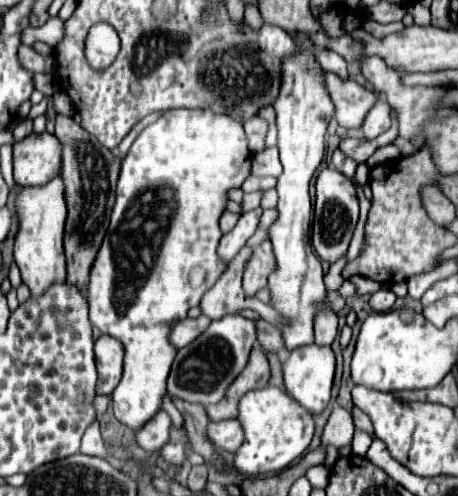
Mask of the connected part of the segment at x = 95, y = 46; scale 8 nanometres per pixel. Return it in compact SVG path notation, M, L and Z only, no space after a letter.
M97 23L85 39L85 59L93 71L105 71L119 53L119 35L109 23Z

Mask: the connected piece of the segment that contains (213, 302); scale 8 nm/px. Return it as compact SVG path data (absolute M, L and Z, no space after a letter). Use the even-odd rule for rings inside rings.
M243 247L227 263L229 267L223 271L219 281L203 295L199 307L205 315L209 315L209 319L221 319L223 315L235 315L241 309L253 309L253 311L261 313L261 317L265 321L279 327L281 315L275 313L275 309L261 303L259 299L249 299L243 293L241 279L243 279L243 271L245 271L245 265L249 263L251 255L253 255L253 247Z

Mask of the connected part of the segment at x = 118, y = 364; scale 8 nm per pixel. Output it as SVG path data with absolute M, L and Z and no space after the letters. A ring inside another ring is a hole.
M101 335L95 341L95 361L97 361L97 393L111 395L123 373L123 347L115 337Z

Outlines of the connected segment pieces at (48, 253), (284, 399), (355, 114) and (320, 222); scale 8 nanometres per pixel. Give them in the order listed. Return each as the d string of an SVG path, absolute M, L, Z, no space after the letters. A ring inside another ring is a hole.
M57 175L47 185L23 187L15 199L15 211L19 231L15 237L15 261L21 269L23 283L29 285L31 295L45 293L55 281L65 279L65 255L63 255L63 231L67 219L67 201L63 177Z
M265 387L243 395L237 419L245 429L245 443L235 453L233 471L243 477L263 477L285 469L309 447L315 431L313 413L301 407L287 391L279 387Z
M325 73L329 95L335 103L335 119L345 129L359 129L369 113L369 109L377 103L379 95L371 89L365 89L357 81L341 81L333 73Z
M323 169L315 181L317 199L315 199L315 217L311 229L311 245L321 261L335 263L337 259L347 255L353 231L359 221L359 199L355 185L349 177L335 169Z

